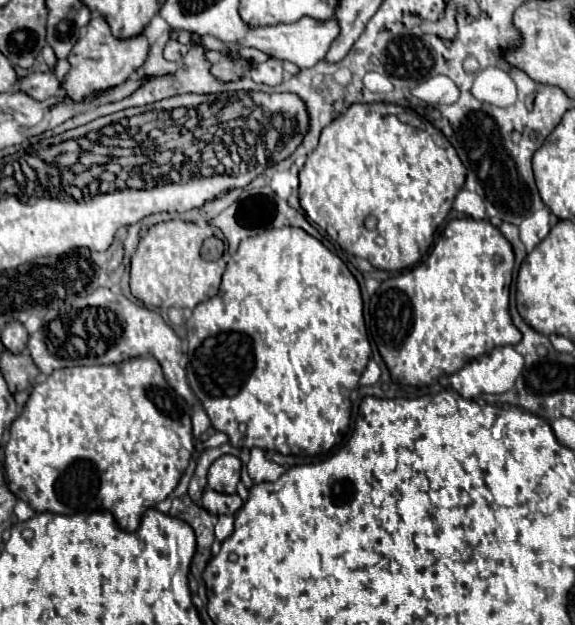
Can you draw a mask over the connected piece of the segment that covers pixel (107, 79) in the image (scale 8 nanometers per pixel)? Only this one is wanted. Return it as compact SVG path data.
M93 16L85 28L85 36L73 46L69 54L69 72L61 80L61 90L73 98L73 102L85 102L87 96L99 94L101 90L111 90L125 82L147 58L147 40L145 36L137 36L131 40L117 40L113 38L107 22L103 16Z

